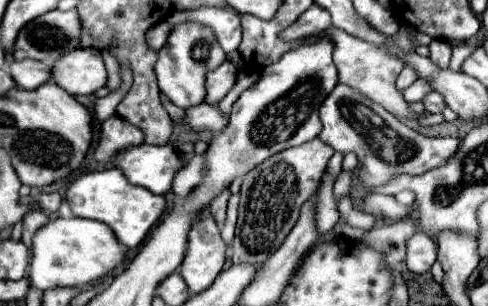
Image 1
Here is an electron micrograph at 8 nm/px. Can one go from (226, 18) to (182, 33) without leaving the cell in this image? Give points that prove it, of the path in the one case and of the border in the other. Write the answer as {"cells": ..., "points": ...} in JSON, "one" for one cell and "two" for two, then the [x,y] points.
{"cells":"two","points":[[175,26],[180,23],[192,22],[211,28],[226,55]]}

